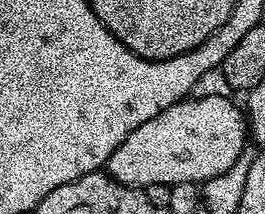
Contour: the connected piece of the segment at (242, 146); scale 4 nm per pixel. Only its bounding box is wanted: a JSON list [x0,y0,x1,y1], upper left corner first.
[104,95,248,189]

